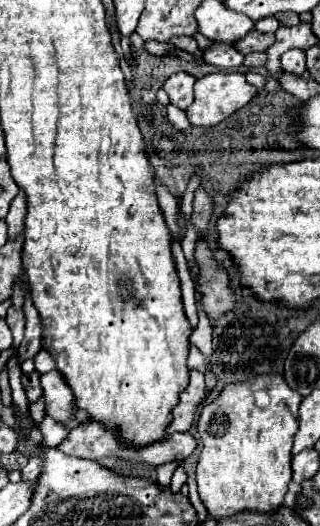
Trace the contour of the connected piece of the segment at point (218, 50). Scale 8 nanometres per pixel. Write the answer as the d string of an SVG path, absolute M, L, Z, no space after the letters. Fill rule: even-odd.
M217 41L209 49L205 49L203 59L217 67L239 67L243 63L243 55L239 55L233 45L227 45L221 41Z

